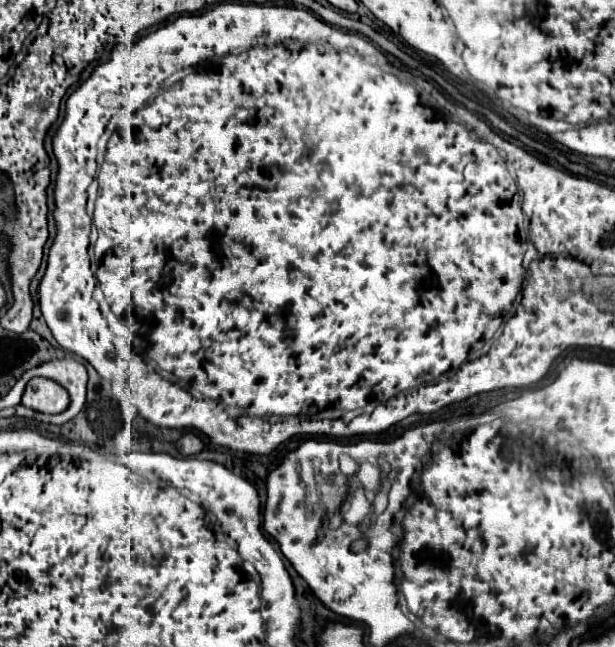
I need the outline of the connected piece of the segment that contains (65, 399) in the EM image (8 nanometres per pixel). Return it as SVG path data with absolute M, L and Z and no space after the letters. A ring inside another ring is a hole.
M34 377L28 381L22 395L22 405L40 413L62 413L70 403L68 391L46 377Z

